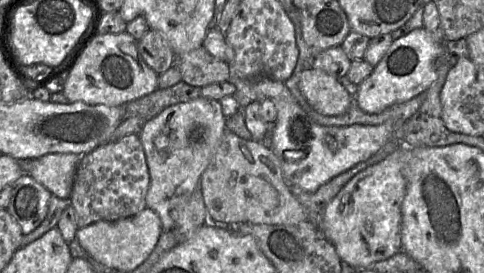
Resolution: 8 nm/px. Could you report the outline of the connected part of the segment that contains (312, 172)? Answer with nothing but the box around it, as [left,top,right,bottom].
[253,77,395,192]

